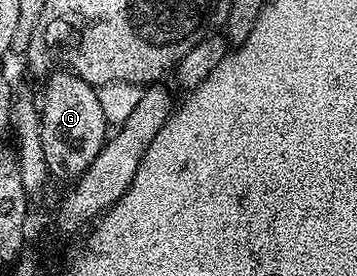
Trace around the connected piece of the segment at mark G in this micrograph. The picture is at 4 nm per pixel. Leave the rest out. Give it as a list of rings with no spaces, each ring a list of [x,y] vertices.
[[[57,74],[47,84],[49,87],[44,91],[44,108],[41,106],[38,111],[42,149],[45,151],[49,176],[53,180],[76,181],[84,171],[90,169],[92,162],[104,148],[110,135],[110,124],[99,105],[97,88],[82,81],[77,75],[60,74],[64,75]]]

